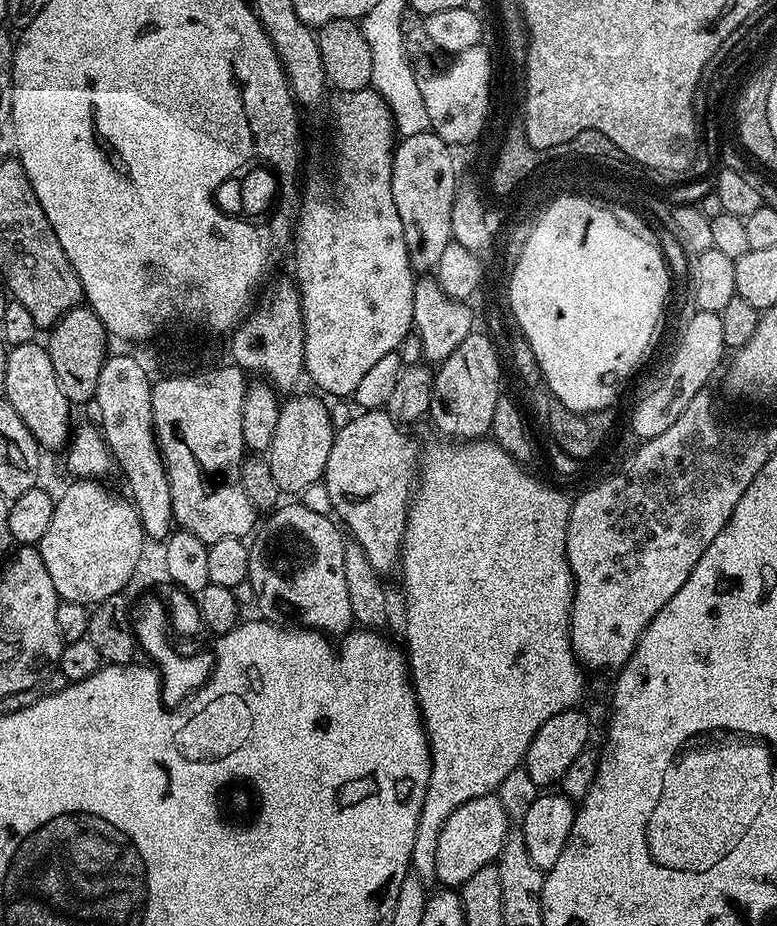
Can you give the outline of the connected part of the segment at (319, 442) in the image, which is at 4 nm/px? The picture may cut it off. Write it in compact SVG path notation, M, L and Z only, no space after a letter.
M308 394L293 395L288 401L281 403L278 422L274 429L273 441L266 453L270 466L270 474L274 474L274 482L278 482L281 493L285 495L301 494L310 485L319 483L330 456L330 446L335 436L334 423L329 410L318 398Z

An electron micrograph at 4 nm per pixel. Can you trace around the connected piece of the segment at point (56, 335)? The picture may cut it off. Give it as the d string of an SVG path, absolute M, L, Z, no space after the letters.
M87 306L72 308L47 333L46 347L50 354L50 362L54 362L54 374L58 378L58 386L62 386L62 394L73 405L79 406L93 399L98 386L98 374L102 374L102 366L110 355L108 331L100 324L100 320Z

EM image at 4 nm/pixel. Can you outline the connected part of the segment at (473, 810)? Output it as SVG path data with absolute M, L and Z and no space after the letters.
M493 794L482 798L470 798L470 802L462 802L450 818L442 826L436 843L436 880L445 889L456 890L465 884L482 866L496 864L500 851L510 835L510 821L502 806L499 795Z

